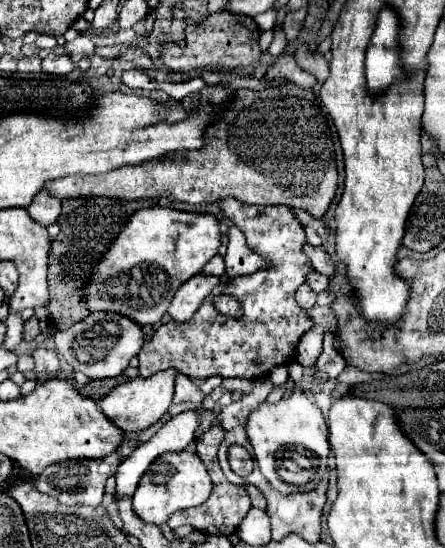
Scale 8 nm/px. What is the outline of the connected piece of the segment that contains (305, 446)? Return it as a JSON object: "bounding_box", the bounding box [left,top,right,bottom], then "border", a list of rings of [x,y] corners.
{"bounding_box":[248,388,330,494],"border":[[[294,388],[294,392],[286,398],[282,398],[276,404],[260,404],[258,408],[254,408],[248,416],[248,440],[254,448],[254,456],[258,462],[260,472],[264,474],[264,478],[282,494],[296,494],[296,492],[308,492],[312,490],[312,484],[316,480],[316,484],[322,480],[320,470],[328,468],[328,454],[330,454],[330,446],[328,446],[328,426],[326,420],[320,412],[320,408],[316,404],[312,404],[304,392],[300,388]]]}

